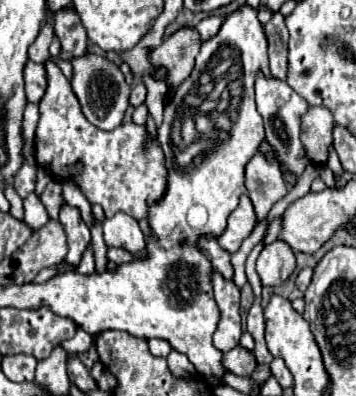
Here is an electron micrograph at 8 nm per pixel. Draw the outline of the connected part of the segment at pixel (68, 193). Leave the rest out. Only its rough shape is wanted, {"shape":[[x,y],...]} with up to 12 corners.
{"shape":[[71,182],[63,184],[63,198],[77,208],[83,222],[93,228],[91,204]]}

